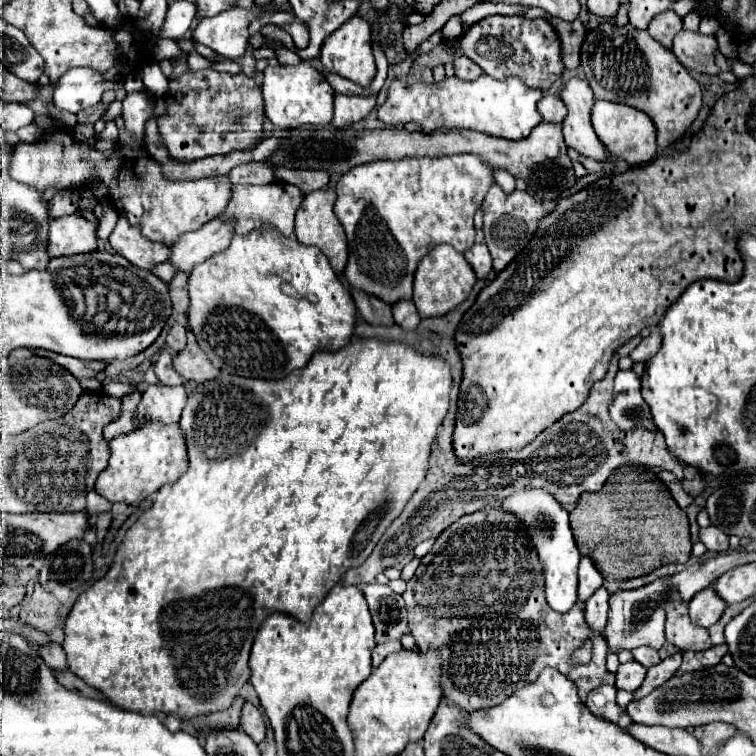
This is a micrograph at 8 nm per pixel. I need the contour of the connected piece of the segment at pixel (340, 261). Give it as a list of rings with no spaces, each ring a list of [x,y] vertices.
[[[321,189],[321,191],[313,191],[313,193],[305,195],[305,199],[297,211],[297,219],[295,219],[295,237],[303,245],[319,247],[331,261],[331,267],[341,275],[347,265],[347,239],[345,239],[341,221],[333,213],[335,199],[337,199],[337,193],[329,191],[329,189]]]

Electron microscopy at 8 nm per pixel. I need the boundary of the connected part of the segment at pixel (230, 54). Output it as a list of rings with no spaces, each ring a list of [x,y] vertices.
[[[267,3],[263,7],[253,5],[253,9],[241,9],[241,7],[227,9],[217,17],[201,19],[197,29],[193,31],[193,39],[211,47],[221,57],[237,61],[245,53],[251,21],[279,9],[281,7],[277,7],[275,3]]]

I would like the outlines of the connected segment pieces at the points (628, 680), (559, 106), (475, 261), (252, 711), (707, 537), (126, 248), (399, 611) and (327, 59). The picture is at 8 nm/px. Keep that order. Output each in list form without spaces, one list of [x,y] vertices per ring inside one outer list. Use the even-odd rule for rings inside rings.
[[[637,661],[623,663],[623,665],[619,665],[619,671],[617,671],[617,675],[615,675],[615,677],[617,677],[615,687],[633,693],[633,691],[643,683],[645,673],[647,673],[647,669],[645,669],[641,663],[637,663]]]
[[[545,95],[537,103],[537,107],[539,107],[539,113],[543,115],[543,119],[549,123],[561,123],[565,119],[565,113],[567,113],[567,107],[559,95]]]
[[[475,243],[473,249],[465,251],[465,259],[471,263],[471,267],[479,279],[487,279],[489,273],[493,271],[493,261],[491,261],[491,255],[489,255],[489,249],[485,243],[481,243],[481,245]]]
[[[245,703],[241,711],[241,729],[255,741],[261,743],[265,739],[265,721],[261,711],[253,703]]]
[[[713,525],[701,529],[701,531],[699,531],[699,537],[701,537],[701,541],[705,543],[705,547],[707,547],[709,551],[725,553],[727,547],[729,547],[729,537],[727,537],[721,529],[717,529],[717,527],[713,527]]]
[[[125,215],[119,217],[117,227],[109,237],[109,243],[119,255],[141,269],[153,269],[157,263],[167,261],[171,255],[171,249],[167,245],[151,243],[149,239],[145,239],[137,225],[129,225]]]
[[[379,583],[365,585],[361,591],[367,599],[373,617],[377,643],[401,639],[405,633],[409,633],[405,601],[401,595],[393,593],[389,585],[379,585]]]
[[[353,17],[347,23],[343,23],[335,33],[331,33],[323,41],[319,59],[321,59],[325,73],[335,73],[335,75],[341,75],[341,77],[361,85],[361,87],[367,87],[377,73],[373,51],[371,51],[371,27],[369,27],[369,23],[363,17]]]

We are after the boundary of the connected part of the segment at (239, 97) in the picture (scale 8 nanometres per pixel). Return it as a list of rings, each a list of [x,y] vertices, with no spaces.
[[[213,69],[187,71],[169,81],[165,113],[157,119],[161,145],[175,161],[195,161],[211,155],[227,155],[257,145],[263,135],[265,101],[259,75],[229,75]]]

